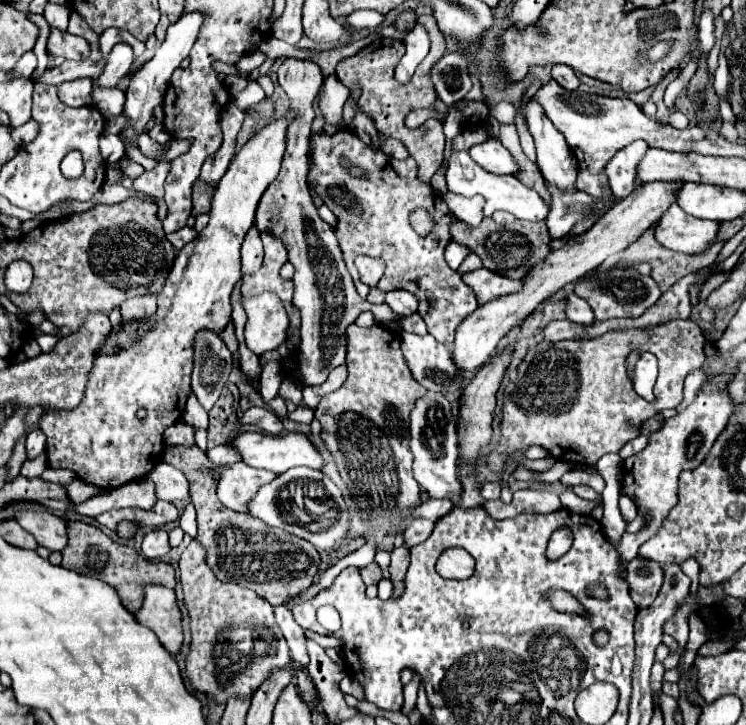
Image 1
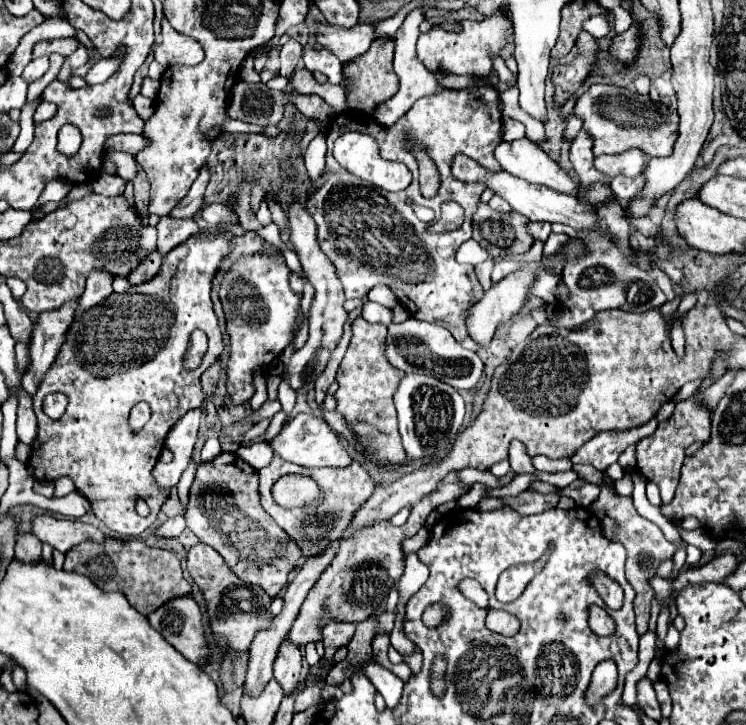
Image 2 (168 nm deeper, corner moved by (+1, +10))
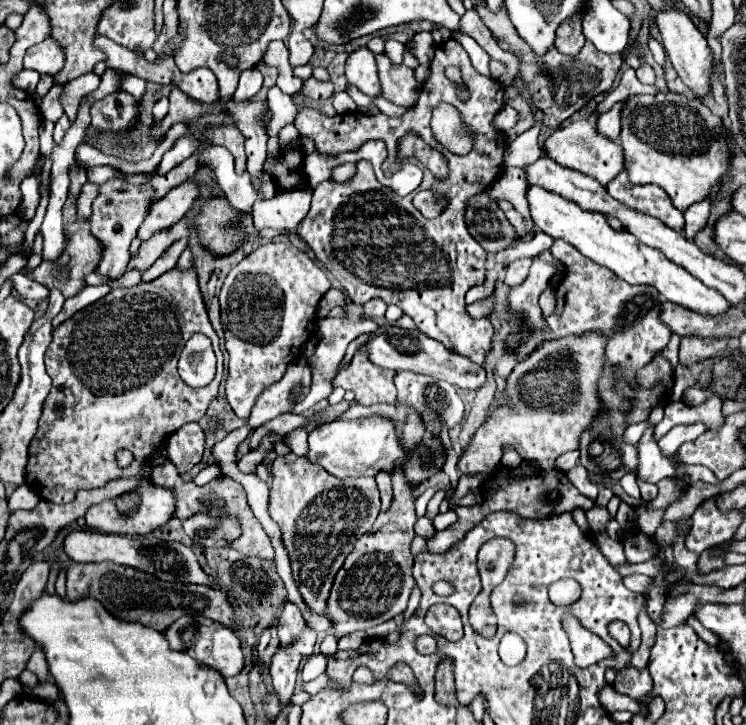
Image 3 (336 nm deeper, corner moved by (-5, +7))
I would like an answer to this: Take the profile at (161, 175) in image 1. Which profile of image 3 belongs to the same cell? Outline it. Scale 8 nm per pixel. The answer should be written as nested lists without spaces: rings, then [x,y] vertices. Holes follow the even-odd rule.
[[[182,238],[182,240],[174,242],[174,244],[142,274],[142,280],[144,280],[144,282],[150,282],[150,280],[158,278],[158,274],[164,274],[164,272],[168,272],[170,268],[174,268],[176,262],[178,262],[178,258],[180,258],[180,254],[184,252],[186,246],[188,246],[188,238]]]

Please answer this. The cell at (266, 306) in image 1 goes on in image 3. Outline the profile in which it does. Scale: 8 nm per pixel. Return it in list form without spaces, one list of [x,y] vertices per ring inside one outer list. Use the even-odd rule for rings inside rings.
[[[290,242],[264,244],[230,270],[220,290],[220,310],[226,334],[226,350],[230,354],[226,398],[240,418],[246,420],[258,396],[284,376],[286,366],[292,360],[302,356],[300,344],[316,334],[316,306],[318,300],[328,292],[328,288],[330,282],[324,270],[318,268],[302,250],[298,250]]]

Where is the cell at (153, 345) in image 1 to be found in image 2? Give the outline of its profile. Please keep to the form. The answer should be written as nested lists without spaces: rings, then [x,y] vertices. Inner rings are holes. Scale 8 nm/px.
[[[218,225],[220,233],[214,239],[206,237],[210,231],[196,233],[162,259],[158,275],[150,281],[132,285],[124,293],[112,293],[100,305],[94,305],[90,311],[76,317],[66,331],[56,361],[50,365],[34,395],[38,435],[32,443],[28,473],[32,473],[36,481],[48,483],[58,477],[70,477],[76,491],[90,503],[92,513],[122,537],[142,535],[156,521],[160,507],[168,501],[170,489],[156,485],[152,469],[160,457],[168,431],[190,409],[202,407],[206,397],[200,377],[224,349],[210,291],[218,265],[232,249],[232,235],[226,233],[228,227],[232,225]],[[194,329],[202,329],[208,335],[210,347],[204,363],[196,371],[184,371],[182,359]],[[86,341],[120,347],[102,347],[98,353],[96,349],[94,353],[90,349],[86,355]],[[124,345],[132,345],[136,351],[126,351]],[[56,391],[68,397],[68,409],[58,421],[52,421],[42,411],[42,399]],[[138,401],[150,405],[152,417],[144,429],[132,431],[128,415]],[[138,499],[148,503],[148,517],[136,513],[134,505]]]

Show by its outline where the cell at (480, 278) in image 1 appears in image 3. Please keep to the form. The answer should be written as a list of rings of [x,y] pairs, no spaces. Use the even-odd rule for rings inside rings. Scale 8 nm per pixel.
[[[524,258],[524,260],[516,260],[512,262],[508,268],[506,268],[506,276],[504,276],[504,282],[514,288],[514,286],[520,286],[526,276],[528,276],[528,268],[530,268],[532,260],[530,258]]]

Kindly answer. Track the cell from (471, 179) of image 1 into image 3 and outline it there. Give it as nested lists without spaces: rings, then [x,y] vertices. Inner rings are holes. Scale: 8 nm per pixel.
[[[528,186],[526,200],[528,200],[530,214],[532,214],[532,220],[538,226],[538,230],[542,230],[544,234],[548,234],[552,238],[562,238],[564,242],[570,242],[584,256],[588,256],[596,264],[602,264],[602,266],[610,268],[616,276],[620,276],[628,284],[654,286],[654,288],[658,288],[658,292],[666,300],[670,300],[674,304],[680,304],[680,306],[686,306],[694,312],[702,312],[702,314],[716,316],[716,314],[726,312],[726,308],[730,308],[726,298],[722,294],[718,294],[714,288],[704,286],[688,270],[684,270],[682,266],[670,262],[656,248],[650,248],[646,244],[642,244],[640,240],[634,240],[634,236],[630,232],[614,230],[608,224],[606,216],[602,216],[598,212],[586,212],[586,210],[578,208],[576,204],[570,204],[568,200],[562,200],[562,196],[544,190],[542,186]]]

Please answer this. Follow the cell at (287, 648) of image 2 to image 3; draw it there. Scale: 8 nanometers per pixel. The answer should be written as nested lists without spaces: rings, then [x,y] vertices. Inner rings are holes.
[[[286,604],[282,616],[280,616],[280,624],[278,624],[278,638],[280,638],[280,646],[288,648],[290,644],[294,644],[294,640],[298,638],[298,634],[302,634],[306,630],[306,622],[300,614],[300,610],[294,604]]]

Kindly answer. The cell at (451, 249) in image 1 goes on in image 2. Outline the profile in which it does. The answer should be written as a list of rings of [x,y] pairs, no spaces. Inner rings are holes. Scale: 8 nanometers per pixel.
[[[468,239],[466,243],[462,243],[456,253],[458,263],[470,263],[470,265],[478,265],[478,263],[486,261],[488,257],[490,257],[490,253],[484,251],[474,239]]]

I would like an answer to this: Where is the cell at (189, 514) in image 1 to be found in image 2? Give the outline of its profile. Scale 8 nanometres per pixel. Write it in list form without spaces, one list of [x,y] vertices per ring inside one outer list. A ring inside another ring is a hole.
[[[198,543],[196,547],[192,547],[188,551],[188,571],[194,577],[196,585],[204,591],[210,625],[212,625],[214,637],[220,643],[220,647],[226,647],[228,651],[248,649],[254,635],[260,629],[270,627],[270,623],[272,623],[272,619],[270,619],[272,597],[264,589],[260,589],[258,585],[244,583],[226,565],[226,561],[220,557],[220,553],[216,553],[212,547],[208,547],[204,543]]]

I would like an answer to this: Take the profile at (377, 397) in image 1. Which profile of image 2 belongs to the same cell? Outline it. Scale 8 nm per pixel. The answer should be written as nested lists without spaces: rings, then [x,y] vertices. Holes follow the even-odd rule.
[[[362,317],[354,321],[350,347],[340,363],[336,381],[338,381],[338,411],[348,419],[348,427],[358,435],[358,441],[366,449],[366,459],[378,463],[380,467],[400,465],[406,459],[404,447],[400,443],[396,409],[392,403],[392,395],[396,393],[396,385],[404,377],[404,373],[392,367],[384,355],[382,343],[386,341],[386,325],[372,325]]]

